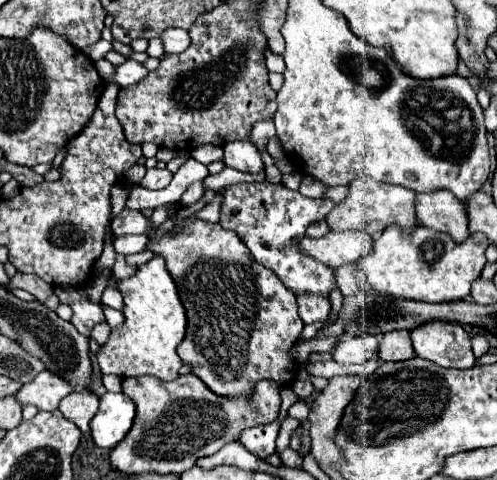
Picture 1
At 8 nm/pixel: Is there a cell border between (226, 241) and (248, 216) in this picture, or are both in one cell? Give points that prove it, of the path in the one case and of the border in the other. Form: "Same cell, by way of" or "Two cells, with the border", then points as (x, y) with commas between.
Two cells, with the border (219, 223), (222, 228), (234, 231), (240, 237), (246, 248), (250, 250), (251, 257), (254, 257), (254, 260), (259, 264)

